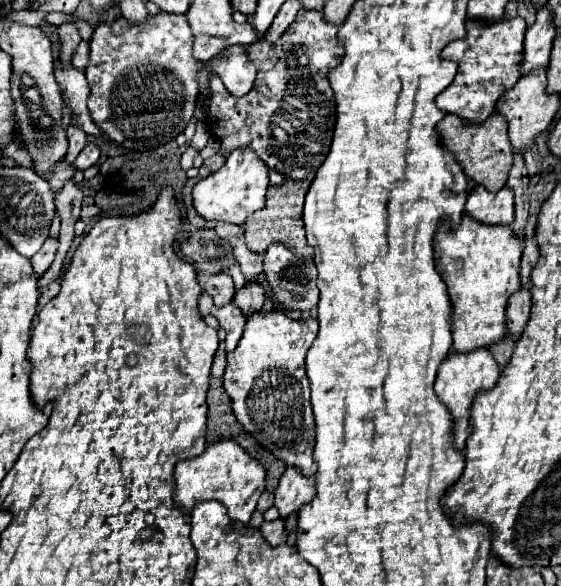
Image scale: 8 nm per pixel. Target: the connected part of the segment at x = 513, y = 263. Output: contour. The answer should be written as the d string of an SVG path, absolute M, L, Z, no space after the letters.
M463 213L459 227L439 223L433 253L435 267L447 285L451 299L453 349L469 353L505 337L507 299L519 289L519 261L523 243L509 225L485 225Z

